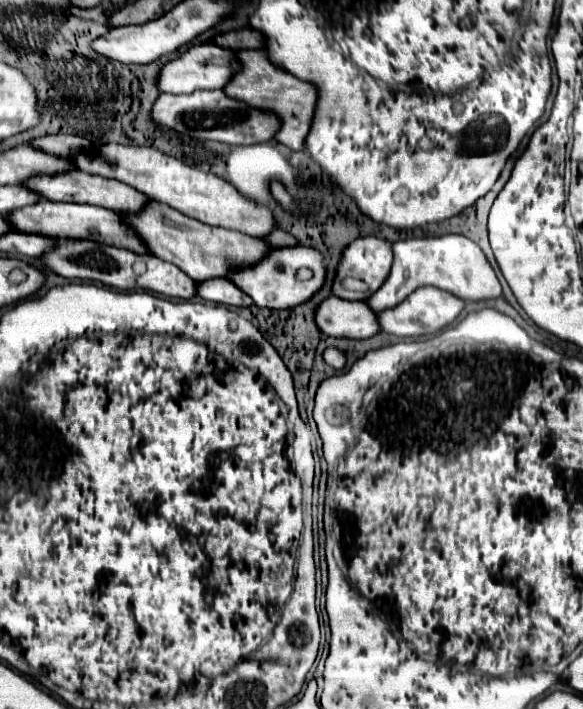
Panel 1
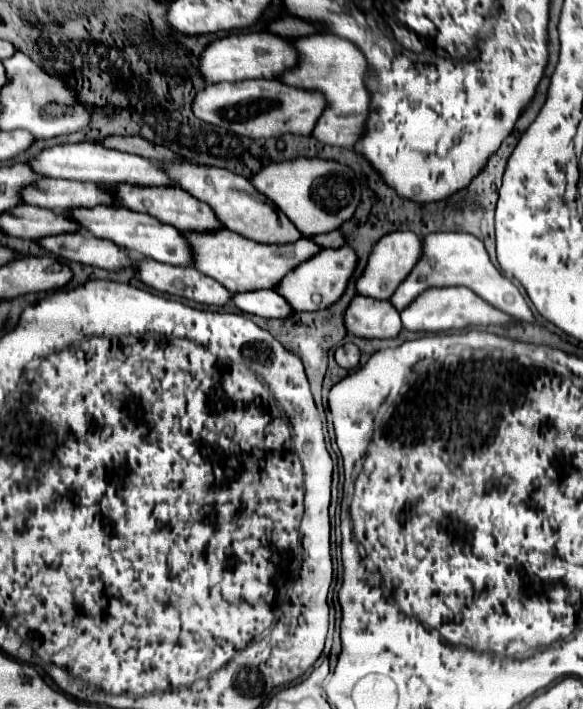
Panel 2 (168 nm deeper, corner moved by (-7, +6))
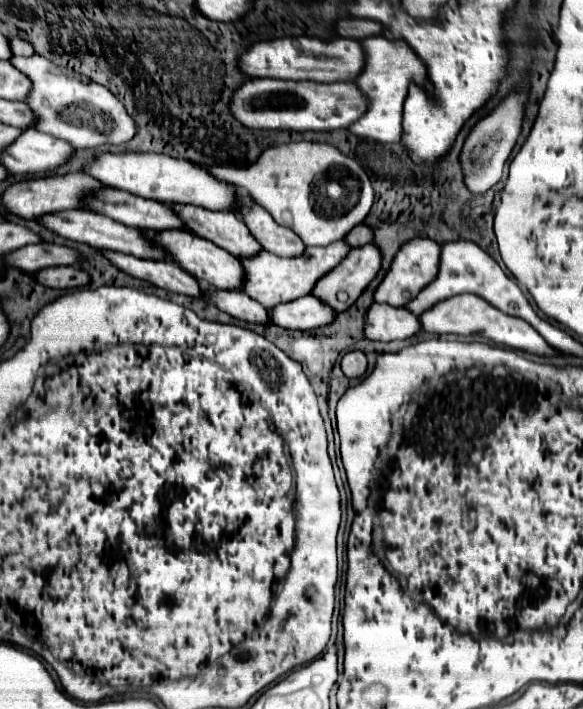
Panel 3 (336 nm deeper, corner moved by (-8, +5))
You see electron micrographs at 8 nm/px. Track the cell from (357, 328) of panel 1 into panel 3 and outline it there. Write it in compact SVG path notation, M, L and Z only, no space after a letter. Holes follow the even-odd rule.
M372 302L366 318L364 318L364 336L368 340L392 342L392 340L406 340L420 330L418 318L396 306L386 306Z

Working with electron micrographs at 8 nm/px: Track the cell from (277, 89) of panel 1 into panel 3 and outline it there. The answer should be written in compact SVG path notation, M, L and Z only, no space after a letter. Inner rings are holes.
M380 36L364 38L358 42L364 48L364 70L356 76L354 84L368 98L368 110L352 126L348 126L348 130L350 134L366 140L398 142L402 134L402 104L408 94L408 84L416 82L432 90L428 86L424 64L404 42L390 42Z

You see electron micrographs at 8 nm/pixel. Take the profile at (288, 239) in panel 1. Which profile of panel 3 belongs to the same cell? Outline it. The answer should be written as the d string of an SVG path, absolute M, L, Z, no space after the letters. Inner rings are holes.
M364 224L354 226L354 228L346 234L346 238L344 238L344 242L346 242L350 248L362 246L362 244L366 244L366 242L370 242L370 240L372 240L372 230L368 230L368 226L364 226Z

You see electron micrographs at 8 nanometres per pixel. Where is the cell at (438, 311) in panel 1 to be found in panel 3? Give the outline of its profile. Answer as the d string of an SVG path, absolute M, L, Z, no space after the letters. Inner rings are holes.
M460 294L460 296L446 298L446 300L434 304L432 308L428 308L426 312L422 312L418 316L418 320L420 320L422 330L432 332L432 334L458 334L458 336L478 334L496 344L506 344L510 348L518 348L518 350L524 350L524 352L530 352L536 356L554 356L556 354L556 350L552 346L548 346L546 340L528 322L500 312L498 308L494 308L492 304L488 304L484 298L480 298L476 294Z

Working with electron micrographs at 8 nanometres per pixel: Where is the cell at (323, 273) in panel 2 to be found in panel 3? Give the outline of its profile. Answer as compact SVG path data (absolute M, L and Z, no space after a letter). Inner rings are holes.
M364 244L360 248L352 248L338 266L334 266L314 284L310 294L336 312L346 310L376 276L380 262L382 254L376 250L376 246Z

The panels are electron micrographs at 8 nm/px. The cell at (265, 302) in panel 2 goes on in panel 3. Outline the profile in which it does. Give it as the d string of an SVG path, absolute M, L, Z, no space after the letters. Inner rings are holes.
M302 296L292 302L282 302L278 306L266 308L268 320L282 328L292 330L312 330L332 322L336 312L330 306L324 306L314 296Z

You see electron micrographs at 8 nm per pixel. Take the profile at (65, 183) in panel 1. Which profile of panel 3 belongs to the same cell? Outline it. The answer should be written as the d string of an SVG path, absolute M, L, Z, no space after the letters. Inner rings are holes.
M172 204L172 210L192 234L214 242L238 258L248 258L262 250L234 212L214 212L192 204Z

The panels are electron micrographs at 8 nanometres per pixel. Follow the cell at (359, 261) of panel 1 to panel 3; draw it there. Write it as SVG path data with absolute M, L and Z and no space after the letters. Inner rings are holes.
M412 238L404 242L404 246L400 246L398 254L394 256L384 280L374 290L374 300L386 302L390 306L404 306L404 302L412 300L436 276L438 258L440 258L440 244L432 242L430 238Z

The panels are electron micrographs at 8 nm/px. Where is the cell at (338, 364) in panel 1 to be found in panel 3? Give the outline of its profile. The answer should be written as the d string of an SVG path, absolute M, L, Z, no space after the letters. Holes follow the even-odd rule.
M354 350L354 352L346 352L342 356L342 372L348 376L348 378L358 378L366 372L366 356L364 352L360 350Z

